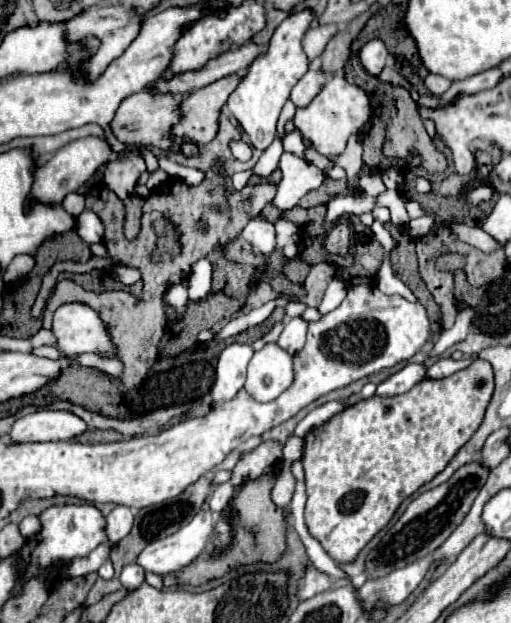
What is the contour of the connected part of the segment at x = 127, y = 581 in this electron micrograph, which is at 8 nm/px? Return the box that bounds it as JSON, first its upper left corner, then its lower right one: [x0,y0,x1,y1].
[119,563,145,591]

